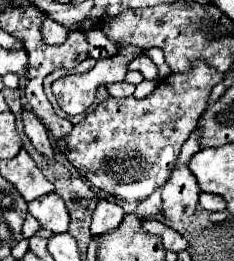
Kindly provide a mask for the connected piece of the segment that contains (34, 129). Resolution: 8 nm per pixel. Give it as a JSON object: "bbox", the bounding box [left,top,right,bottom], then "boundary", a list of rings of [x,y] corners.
{"bbox":[22,108,54,158],"boundary":[[[24,108],[24,112],[22,112],[22,124],[24,124],[24,132],[30,138],[30,142],[34,144],[34,148],[40,154],[44,154],[44,156],[54,158],[54,150],[52,150],[50,138],[48,138],[48,132],[46,132],[42,120],[34,112],[30,112],[30,110]]]}

